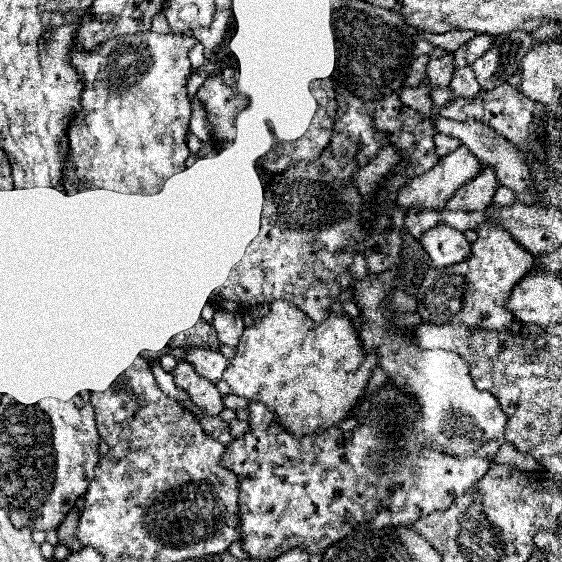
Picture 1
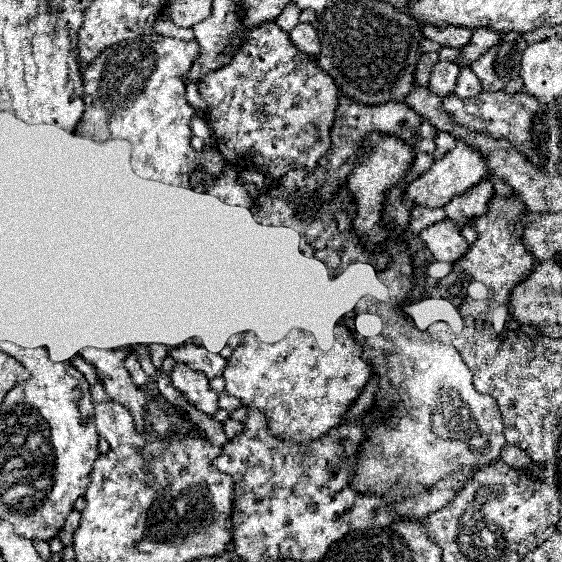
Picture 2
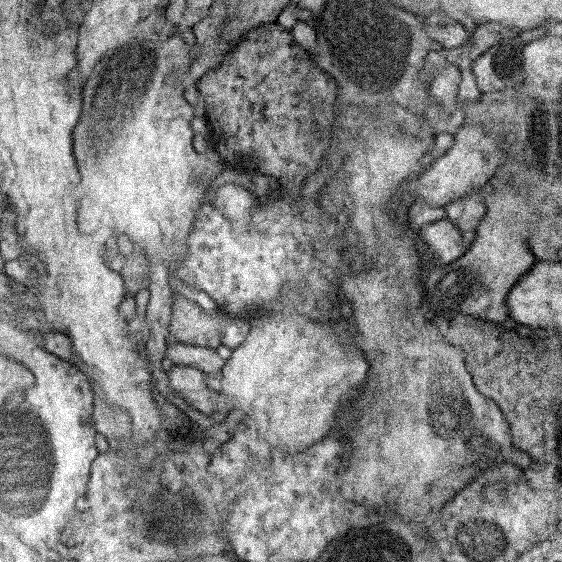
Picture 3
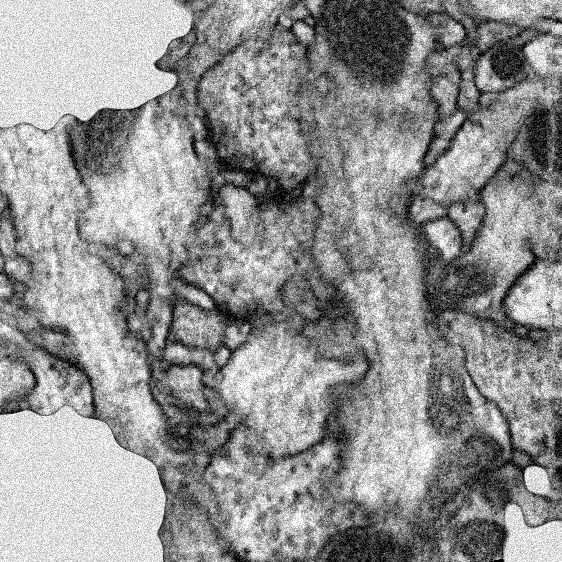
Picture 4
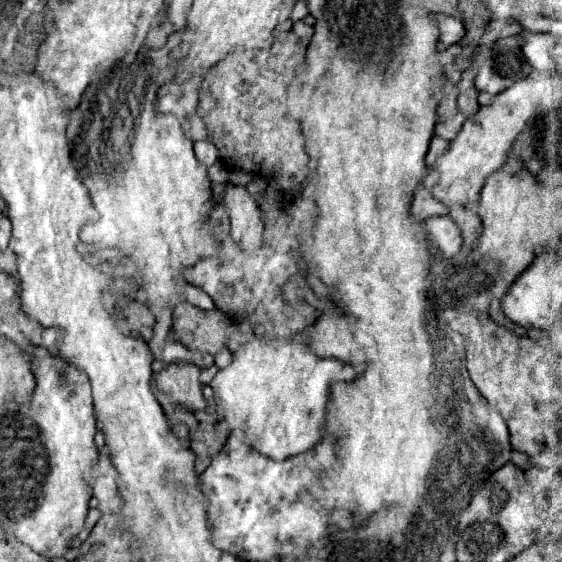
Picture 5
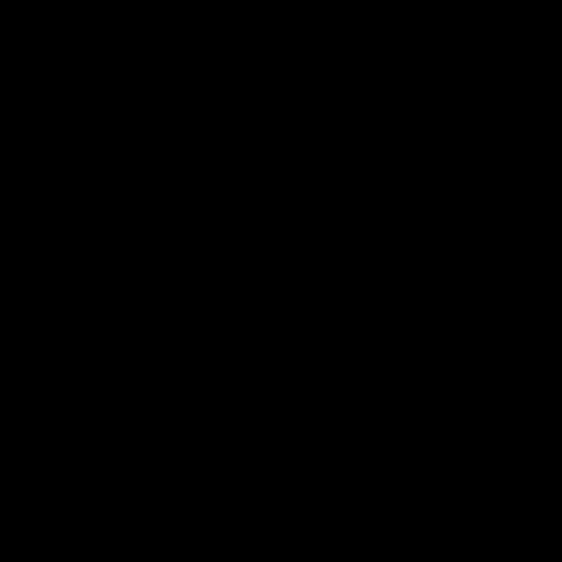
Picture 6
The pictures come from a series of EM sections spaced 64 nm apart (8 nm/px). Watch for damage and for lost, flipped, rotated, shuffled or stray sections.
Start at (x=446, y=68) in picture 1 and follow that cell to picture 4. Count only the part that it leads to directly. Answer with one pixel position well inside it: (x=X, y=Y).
(x=446, y=89)

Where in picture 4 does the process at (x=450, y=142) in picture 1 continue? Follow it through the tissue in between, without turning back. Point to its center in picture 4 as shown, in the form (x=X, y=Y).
(x=439, y=145)

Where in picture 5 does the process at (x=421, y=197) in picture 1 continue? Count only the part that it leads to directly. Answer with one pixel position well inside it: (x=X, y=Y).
(x=481, y=147)

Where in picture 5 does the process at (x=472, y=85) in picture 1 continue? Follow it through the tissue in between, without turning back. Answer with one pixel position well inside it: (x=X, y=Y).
(x=468, y=104)

